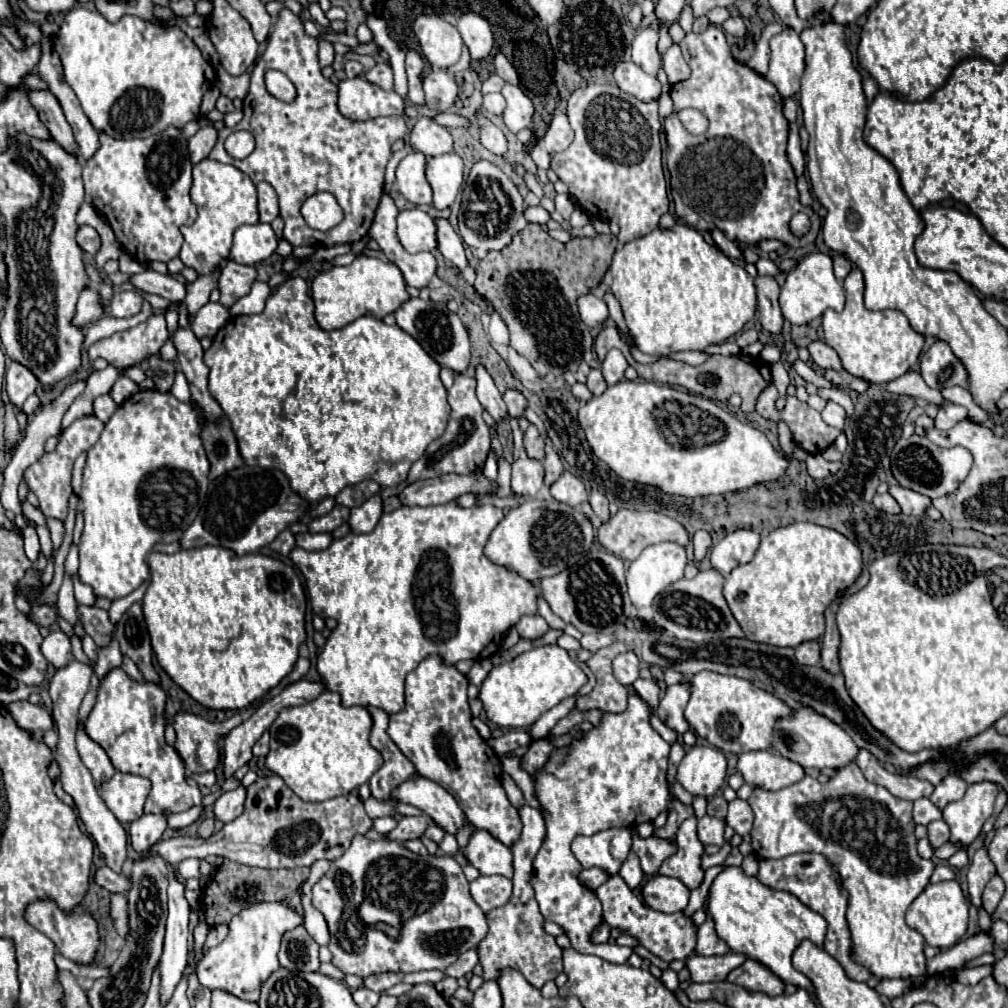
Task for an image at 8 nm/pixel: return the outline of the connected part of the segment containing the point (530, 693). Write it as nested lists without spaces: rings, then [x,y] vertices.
[[[539,645],[521,655],[517,655],[509,663],[501,663],[493,667],[487,679],[481,685],[479,699],[487,717],[499,727],[523,729],[533,725],[545,711],[575,695],[587,683],[587,675],[583,669],[569,657],[565,649],[559,645]]]

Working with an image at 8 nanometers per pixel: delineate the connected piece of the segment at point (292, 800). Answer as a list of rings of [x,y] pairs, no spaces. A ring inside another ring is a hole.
[[[269,775],[269,777],[259,777],[253,785],[247,787],[247,801],[245,801],[245,811],[243,815],[239,815],[235,821],[225,823],[225,827],[211,835],[209,839],[193,839],[193,837],[173,837],[167,841],[157,841],[143,857],[161,857],[165,859],[169,865],[177,865],[179,861],[187,859],[187,857],[197,857],[197,859],[205,859],[207,855],[221,855],[233,861],[239,861],[243,865],[251,865],[251,867],[263,867],[263,869],[293,869],[293,867],[311,867],[315,861],[319,859],[337,859],[341,857],[347,847],[351,845],[351,839],[355,833],[367,833],[369,829],[373,829],[373,821],[367,817],[365,809],[363,809],[363,801],[357,797],[357,793],[349,793],[349,795],[341,795],[323,803],[305,803],[301,801],[279,775]]]

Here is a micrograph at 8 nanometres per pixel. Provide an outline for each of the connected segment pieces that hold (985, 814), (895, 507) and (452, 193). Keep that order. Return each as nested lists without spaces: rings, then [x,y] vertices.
[[[989,781],[969,785],[963,799],[949,803],[943,809],[943,821],[951,829],[951,843],[971,845],[981,833],[983,823],[993,815],[997,785]]]
[[[889,493],[875,495],[873,503],[875,503],[875,507],[877,507],[877,509],[881,509],[881,511],[885,511],[885,513],[901,513],[899,503],[897,503],[897,501],[895,501],[895,499],[893,499]]]
[[[457,153],[431,157],[427,161],[427,179],[433,187],[433,207],[443,211],[453,205],[463,175],[463,159]]]

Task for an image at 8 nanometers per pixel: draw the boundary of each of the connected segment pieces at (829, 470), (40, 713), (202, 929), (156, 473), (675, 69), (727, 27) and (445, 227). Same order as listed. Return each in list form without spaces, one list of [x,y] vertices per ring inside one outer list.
[[[809,453],[805,460],[807,471],[814,479],[824,479],[833,473],[837,473],[843,463],[841,461],[835,461],[835,463],[829,463],[826,461],[820,453]]]
[[[15,701],[7,705],[11,711],[11,717],[23,727],[23,729],[35,729],[35,731],[47,731],[53,727],[51,715],[43,705],[33,705],[29,701]]]
[[[199,917],[199,925],[195,927],[195,955],[197,955],[197,959],[201,957],[201,947],[205,943],[207,931],[209,931],[209,925],[203,921],[203,917]]]
[[[139,391],[133,397],[129,397],[123,405],[117,407],[115,415],[107,421],[99,441],[89,449],[89,457],[87,457],[87,465],[83,469],[83,487],[81,487],[81,503],[83,503],[83,515],[85,515],[85,529],[81,533],[81,543],[79,543],[79,581],[87,583],[93,587],[95,597],[105,597],[109,601],[117,601],[125,595],[129,595],[131,591],[135,591],[141,583],[145,583],[149,579],[149,567],[145,563],[147,553],[153,549],[155,543],[173,543],[179,541],[183,531],[191,525],[191,521],[197,517],[199,509],[203,507],[205,495],[207,495],[207,485],[209,485],[209,461],[205,457],[205,451],[201,447],[201,425],[197,419],[197,411],[191,407],[191,403],[181,403],[177,401],[171,393],[161,393],[161,391]]]
[[[671,45],[665,55],[663,55],[663,65],[665,65],[665,73],[667,73],[667,81],[671,85],[679,83],[679,81],[685,81],[689,75],[691,75],[691,69],[689,65],[683,61],[683,55],[681,55],[681,49],[677,45]]]
[[[731,17],[723,23],[723,31],[737,37],[737,39],[745,39],[747,37],[747,27],[743,23],[743,17]]]
[[[437,219],[437,241],[439,241],[439,251],[447,261],[451,261],[459,271],[469,267],[469,261],[465,257],[465,247],[463,239],[453,231],[447,219]]]

